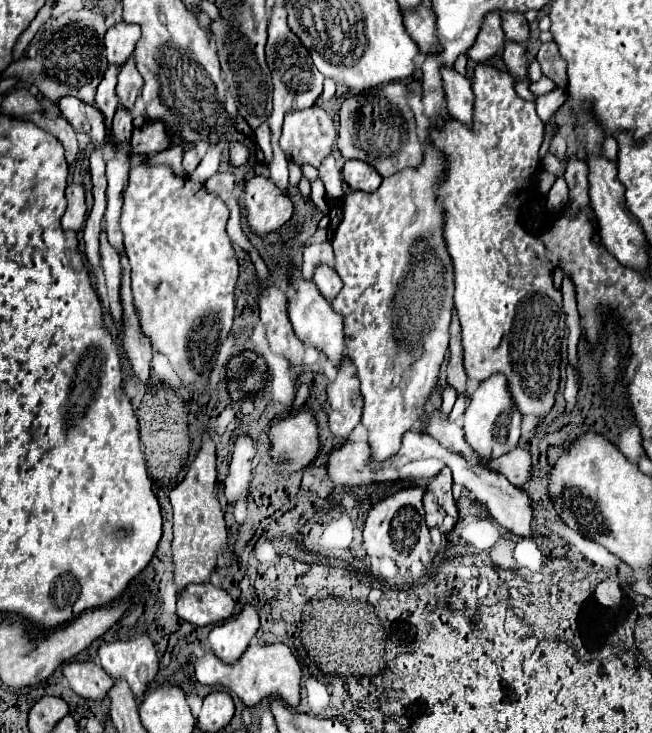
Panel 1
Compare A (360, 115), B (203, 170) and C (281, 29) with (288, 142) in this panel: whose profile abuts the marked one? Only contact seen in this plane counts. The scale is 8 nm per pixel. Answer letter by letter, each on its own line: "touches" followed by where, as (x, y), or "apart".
A: touches (336, 134)
B: apart
C: touches (282, 126)

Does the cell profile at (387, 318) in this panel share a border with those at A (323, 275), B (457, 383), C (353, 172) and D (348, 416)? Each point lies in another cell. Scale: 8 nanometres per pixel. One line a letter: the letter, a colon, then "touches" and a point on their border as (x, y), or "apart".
A: touches (341, 281)
B: touches (448, 331)
C: touches (367, 191)
D: touches (358, 384)

